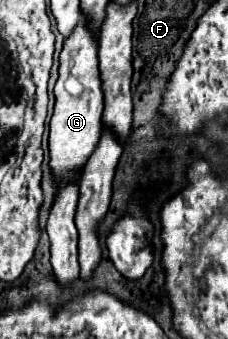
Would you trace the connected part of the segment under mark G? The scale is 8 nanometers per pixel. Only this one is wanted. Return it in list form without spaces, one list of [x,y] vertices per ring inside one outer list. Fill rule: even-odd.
[[[81,17],[73,35],[65,41],[61,51],[59,79],[55,85],[55,113],[51,117],[49,133],[49,169],[53,175],[55,189],[67,187],[79,181],[85,163],[97,149],[97,137],[101,137],[101,113],[103,113],[103,91],[99,79],[99,59],[97,41],[85,29],[85,17]]]

